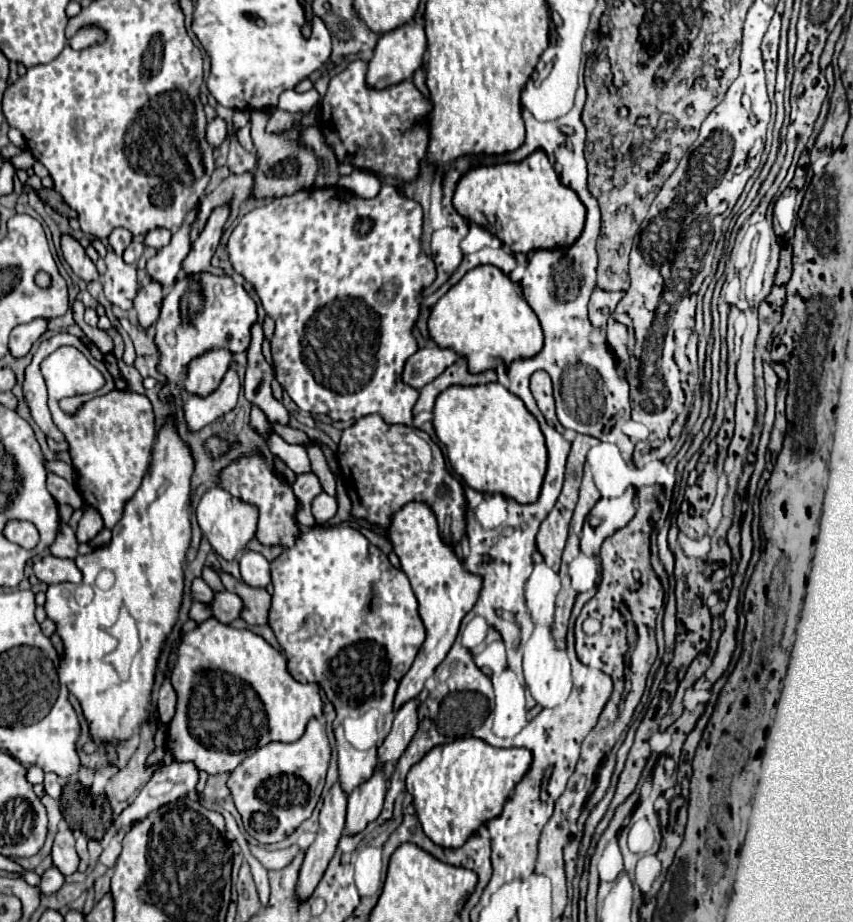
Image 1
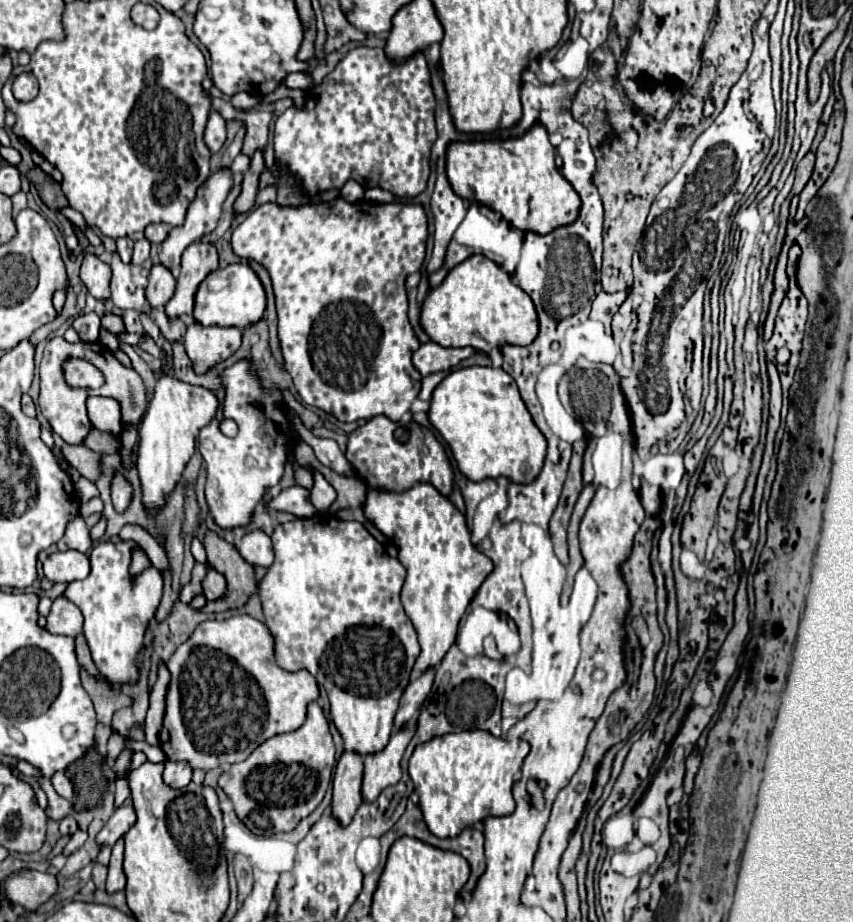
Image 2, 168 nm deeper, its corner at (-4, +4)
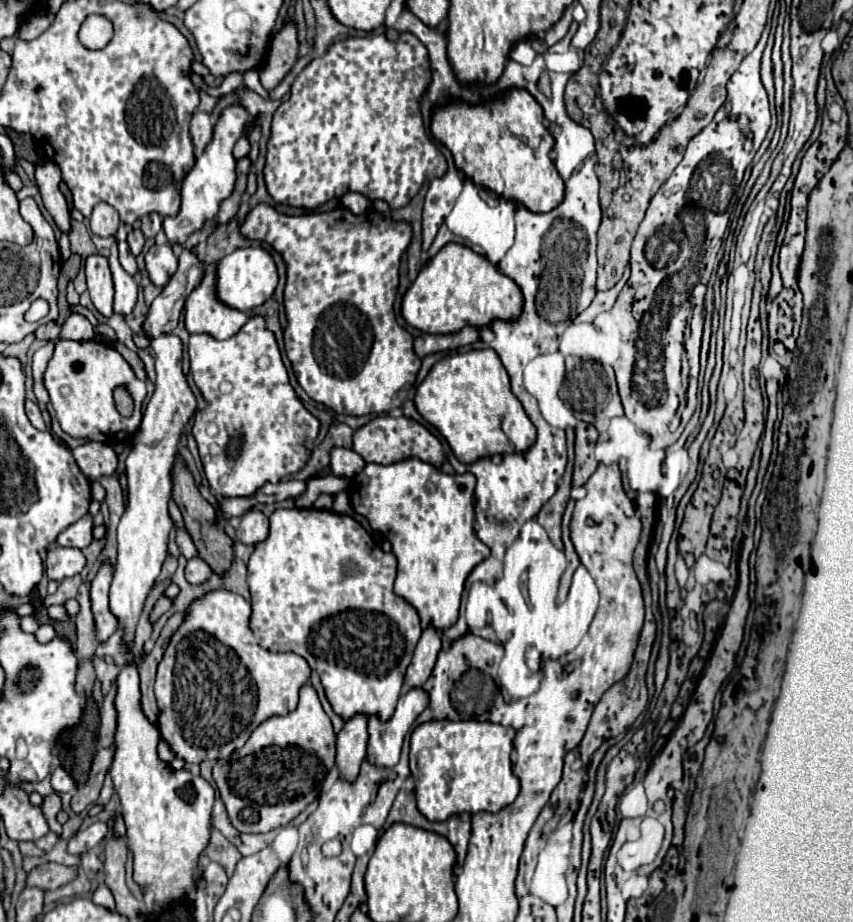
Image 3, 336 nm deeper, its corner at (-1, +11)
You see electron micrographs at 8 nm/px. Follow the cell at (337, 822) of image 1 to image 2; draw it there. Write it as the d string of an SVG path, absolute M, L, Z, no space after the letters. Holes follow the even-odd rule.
M343 752L333 776L333 802L331 802L333 818L339 822L339 826L347 826L363 802L361 778L363 778L363 758L353 752Z

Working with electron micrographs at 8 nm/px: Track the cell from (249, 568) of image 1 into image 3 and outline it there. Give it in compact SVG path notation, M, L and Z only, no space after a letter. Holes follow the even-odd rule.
M250 509L248 513L242 515L236 535L246 545L256 545L264 541L268 537L268 517L262 511Z

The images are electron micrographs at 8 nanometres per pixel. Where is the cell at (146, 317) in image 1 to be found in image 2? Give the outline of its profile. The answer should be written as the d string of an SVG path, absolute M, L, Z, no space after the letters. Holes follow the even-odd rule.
M155 264L149 272L149 284L145 288L145 298L147 302L151 304L151 308L159 308L159 306L165 306L171 296L175 292L175 278L173 274L161 266L161 264Z

